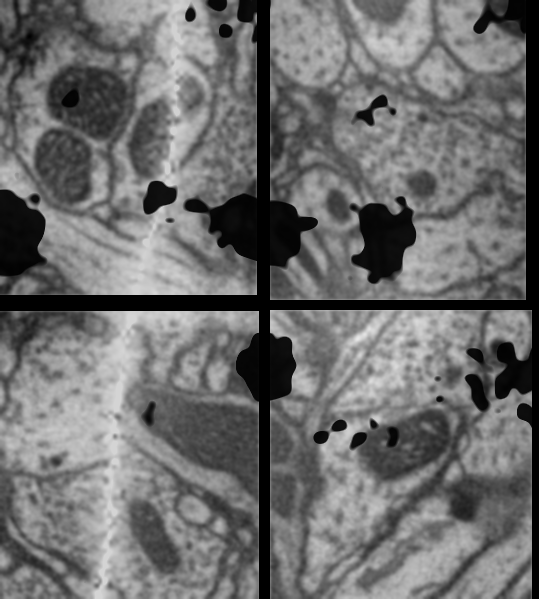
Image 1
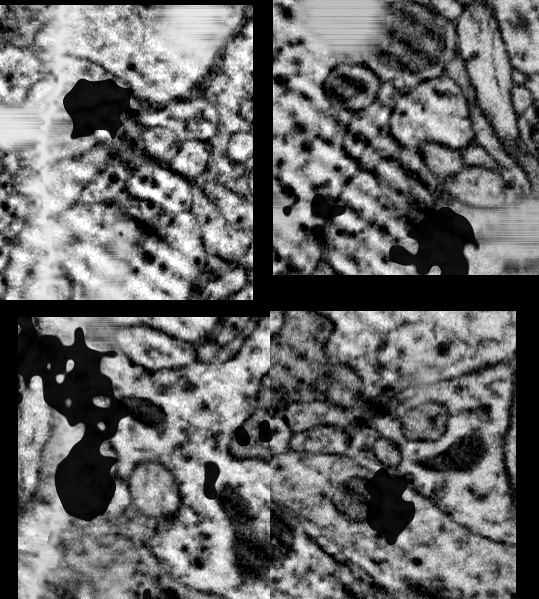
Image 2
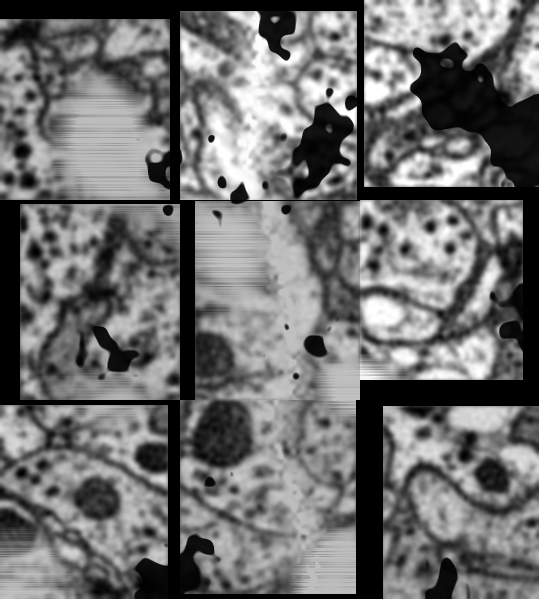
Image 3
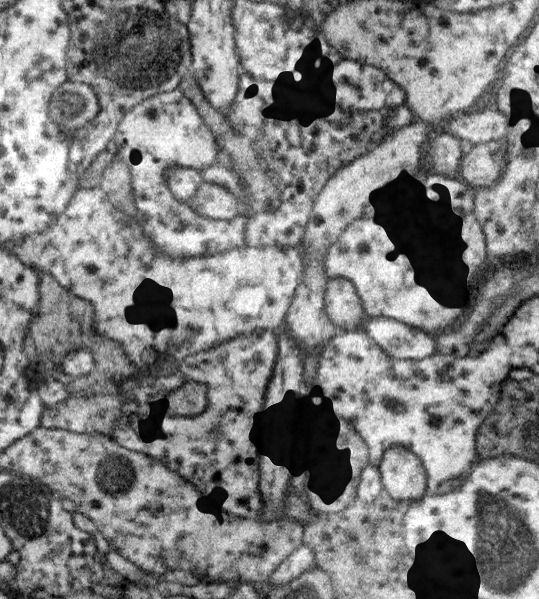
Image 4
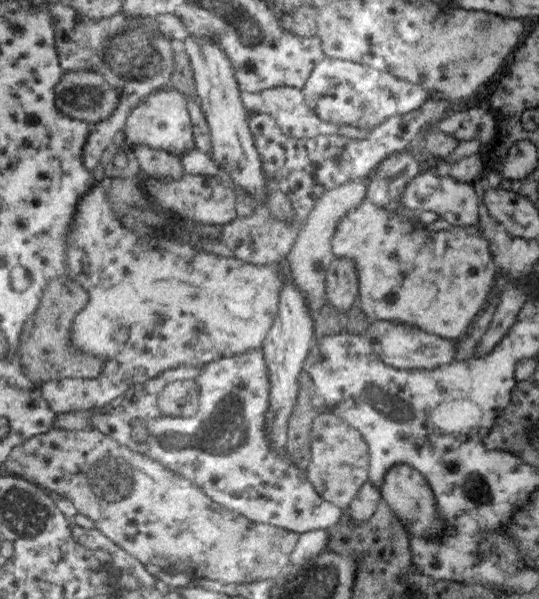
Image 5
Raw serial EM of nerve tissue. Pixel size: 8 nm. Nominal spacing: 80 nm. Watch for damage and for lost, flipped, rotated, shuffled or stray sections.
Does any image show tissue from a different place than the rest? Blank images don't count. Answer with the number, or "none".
1

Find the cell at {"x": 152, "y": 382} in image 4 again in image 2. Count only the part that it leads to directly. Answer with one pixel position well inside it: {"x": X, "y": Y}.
{"x": 465, "y": 472}

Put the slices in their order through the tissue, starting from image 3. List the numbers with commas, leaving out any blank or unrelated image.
3, 5, 2, 4

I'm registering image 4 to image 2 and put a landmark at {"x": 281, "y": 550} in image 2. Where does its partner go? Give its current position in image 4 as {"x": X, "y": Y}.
{"x": 37, "y": 528}

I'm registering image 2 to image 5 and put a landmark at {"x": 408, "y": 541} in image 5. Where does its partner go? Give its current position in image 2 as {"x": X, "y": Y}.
{"x": 157, "y": 547}

